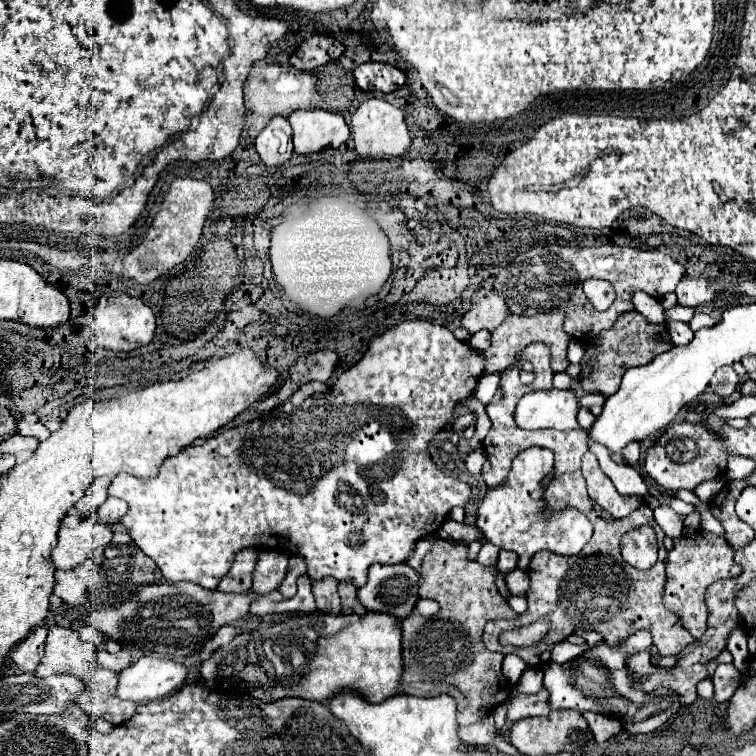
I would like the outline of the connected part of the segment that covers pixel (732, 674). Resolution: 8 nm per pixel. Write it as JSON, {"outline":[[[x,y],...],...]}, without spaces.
{"outline":[[[732,662],[720,664],[714,672],[714,698],[718,698],[718,702],[728,702],[736,692],[738,684],[740,684],[740,670]]]}

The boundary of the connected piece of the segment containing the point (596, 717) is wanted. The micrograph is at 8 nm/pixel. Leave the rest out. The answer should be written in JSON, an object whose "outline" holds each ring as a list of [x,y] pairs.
{"outline":[[[584,712],[584,718],[594,734],[594,740],[598,744],[606,742],[608,738],[616,736],[620,730],[622,730],[622,724],[620,720],[614,720],[614,718],[608,718],[604,714],[598,714],[598,712]]]}

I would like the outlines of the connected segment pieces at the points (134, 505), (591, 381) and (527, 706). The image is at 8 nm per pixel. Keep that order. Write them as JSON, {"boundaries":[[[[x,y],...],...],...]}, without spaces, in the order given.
{"boundaries":[[[[428,320],[402,322],[396,328],[390,328],[384,334],[376,336],[370,342],[364,358],[336,380],[330,394],[326,392],[326,394],[310,396],[300,406],[292,406],[290,402],[284,402],[278,408],[270,410],[264,418],[250,420],[250,426],[244,424],[244,426],[236,426],[236,428],[226,428],[226,430],[218,432],[216,436],[208,438],[200,446],[188,446],[188,448],[180,450],[174,458],[172,456],[166,458],[156,478],[138,480],[130,474],[120,472],[112,480],[108,494],[128,502],[128,506],[130,506],[128,514],[120,522],[124,524],[126,532],[136,542],[136,546],[158,564],[158,568],[162,570],[162,576],[168,582],[184,582],[186,580],[186,582],[200,584],[204,588],[216,588],[218,582],[222,580],[222,576],[226,576],[226,572],[230,570],[234,554],[246,546],[256,546],[256,548],[270,548],[270,550],[278,550],[278,552],[286,552],[286,554],[304,556],[306,564],[308,564],[308,576],[310,578],[334,576],[336,580],[350,580],[350,582],[354,582],[356,588],[362,588],[366,584],[370,564],[374,564],[374,562],[386,562],[386,564],[406,562],[410,552],[414,550],[414,544],[420,538],[424,538],[432,532],[438,532],[438,528],[446,520],[446,514],[454,506],[464,508],[468,504],[470,486],[466,482],[462,482],[460,478],[454,478],[454,476],[446,474],[444,470],[440,470],[438,464],[432,460],[428,446],[430,446],[430,440],[446,424],[452,422],[454,408],[472,396],[472,390],[476,388],[478,378],[482,376],[484,368],[486,368],[486,356],[482,352],[478,352],[476,348],[472,348],[468,342],[456,340],[448,328],[430,324]]],[[[632,310],[622,316],[618,316],[612,330],[600,332],[596,338],[592,338],[586,346],[584,358],[582,358],[582,372],[580,372],[580,386],[586,392],[598,392],[604,396],[612,396],[620,382],[622,374],[630,366],[642,366],[654,360],[658,354],[670,350],[674,344],[670,340],[666,324],[650,324],[646,318],[642,318],[640,312]]],[[[542,688],[538,694],[532,696],[512,696],[508,702],[508,722],[526,718],[526,716],[546,716],[550,712],[548,690]]]]}

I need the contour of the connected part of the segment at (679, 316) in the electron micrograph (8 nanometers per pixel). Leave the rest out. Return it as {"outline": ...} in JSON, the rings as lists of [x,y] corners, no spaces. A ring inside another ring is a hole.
{"outline":[[[676,305],[673,308],[665,311],[665,319],[667,321],[681,321],[681,322],[689,322],[693,315],[695,309],[693,307],[683,307],[680,305]]]}

